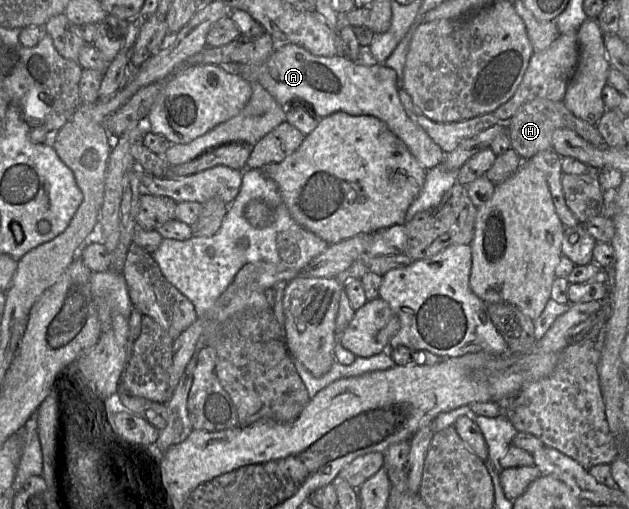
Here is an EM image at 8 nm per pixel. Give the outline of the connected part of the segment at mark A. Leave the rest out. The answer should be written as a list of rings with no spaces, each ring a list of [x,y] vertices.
[[[286,43],[277,44],[271,56],[261,65],[241,64],[239,75],[251,84],[262,85],[285,108],[298,102],[309,106],[318,118],[341,111],[380,119],[404,142],[426,171],[444,160],[446,153],[406,114],[398,95],[396,72],[383,64],[352,61],[345,55],[318,56],[296,44]]]

